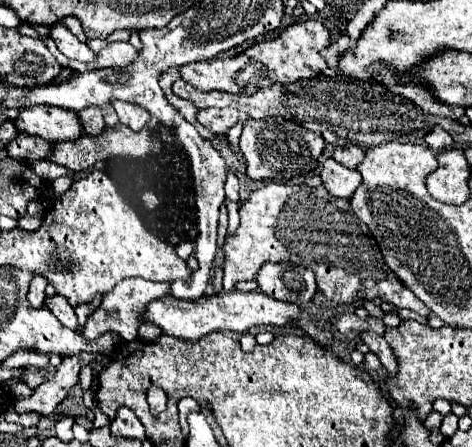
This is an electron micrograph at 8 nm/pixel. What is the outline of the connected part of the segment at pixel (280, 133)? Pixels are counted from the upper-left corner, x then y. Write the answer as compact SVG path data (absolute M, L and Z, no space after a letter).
M265 118L265 120L247 120L243 122L243 132L239 138L239 148L247 162L247 174L253 180L289 180L293 176L303 176L315 170L317 160L325 148L321 134L297 126L283 118Z

